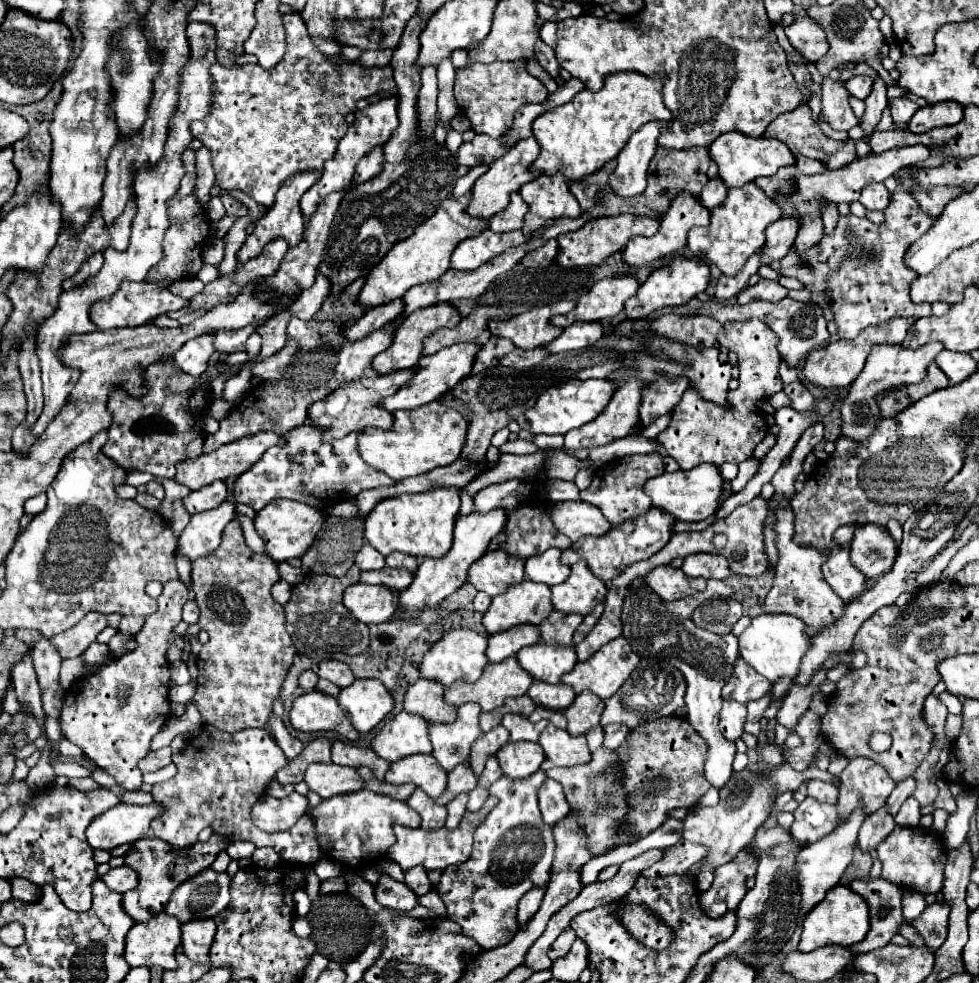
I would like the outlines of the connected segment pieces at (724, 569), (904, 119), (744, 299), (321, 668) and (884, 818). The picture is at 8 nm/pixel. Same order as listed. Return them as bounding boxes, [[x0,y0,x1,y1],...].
[[683,553,731,579],[889,97,919,127],[737,279,787,305],[313,659,355,689],[859,809,895,853]]

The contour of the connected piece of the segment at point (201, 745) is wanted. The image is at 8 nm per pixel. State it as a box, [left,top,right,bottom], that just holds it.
[151,725,323,865]

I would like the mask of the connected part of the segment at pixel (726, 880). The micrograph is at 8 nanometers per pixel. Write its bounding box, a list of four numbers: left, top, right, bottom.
[699,849,757,919]

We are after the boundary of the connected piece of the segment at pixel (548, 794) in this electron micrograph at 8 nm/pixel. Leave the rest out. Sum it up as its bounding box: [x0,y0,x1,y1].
[539,779,569,825]

